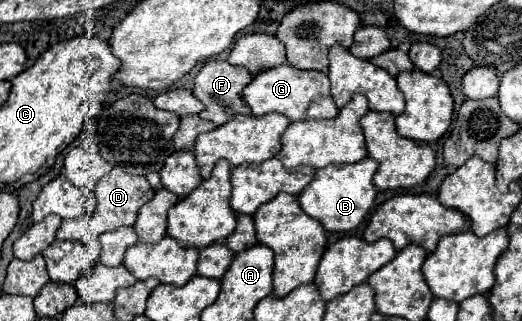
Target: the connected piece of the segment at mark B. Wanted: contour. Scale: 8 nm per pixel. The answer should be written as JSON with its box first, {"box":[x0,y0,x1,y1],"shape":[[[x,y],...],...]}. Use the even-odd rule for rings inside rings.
{"box":[298,158,378,232],"shape":[[[362,158],[354,164],[332,164],[328,168],[316,170],[312,184],[302,192],[302,198],[298,196],[300,208],[316,218],[324,230],[328,232],[348,232],[360,226],[360,222],[368,216],[378,190],[372,184],[372,176],[376,172],[376,160]]]}

